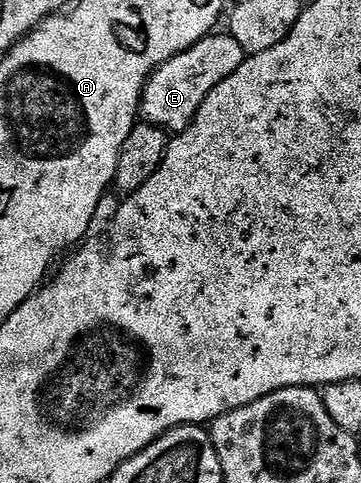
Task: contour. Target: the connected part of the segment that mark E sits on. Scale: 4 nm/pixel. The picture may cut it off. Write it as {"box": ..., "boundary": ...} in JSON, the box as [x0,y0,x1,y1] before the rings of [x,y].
{"box":[140,33,246,135],"boundary":[[[229,33],[208,34],[153,71],[141,97],[140,117],[170,135],[181,134],[193,122],[195,112],[199,112],[203,100],[211,96],[211,88],[223,84],[223,80],[227,80],[227,76],[231,76],[231,72],[235,72],[246,57],[245,50],[239,48],[239,40],[235,40]]]}

